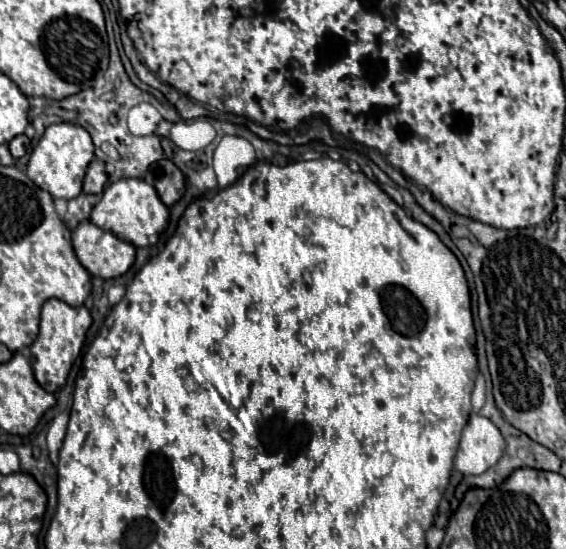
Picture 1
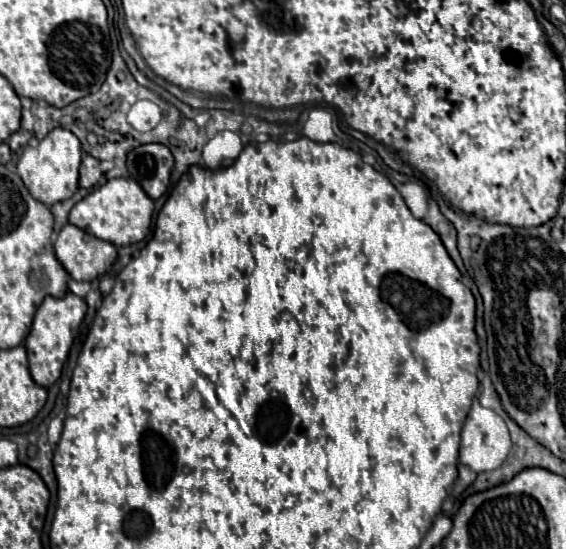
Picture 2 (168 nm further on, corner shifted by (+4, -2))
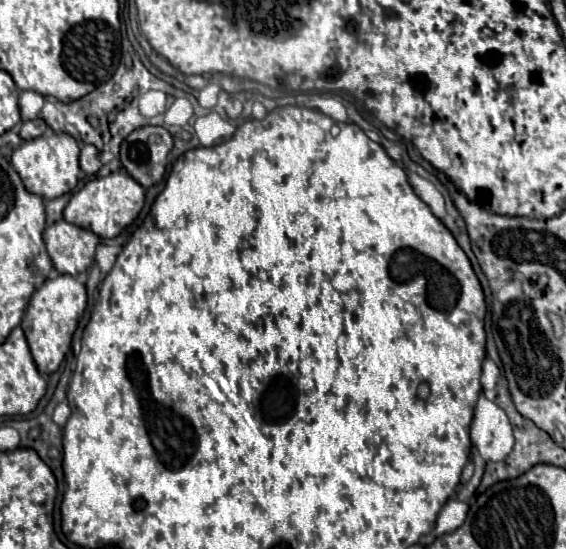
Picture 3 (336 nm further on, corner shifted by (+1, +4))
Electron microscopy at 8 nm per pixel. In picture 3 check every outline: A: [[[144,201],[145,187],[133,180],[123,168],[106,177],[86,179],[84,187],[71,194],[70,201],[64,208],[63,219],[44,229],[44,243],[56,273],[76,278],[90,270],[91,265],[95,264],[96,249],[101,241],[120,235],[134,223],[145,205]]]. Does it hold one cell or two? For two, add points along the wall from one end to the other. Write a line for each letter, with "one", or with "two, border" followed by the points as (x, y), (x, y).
A: two, border (63, 219), (84, 228), (88, 227), (102, 240)

